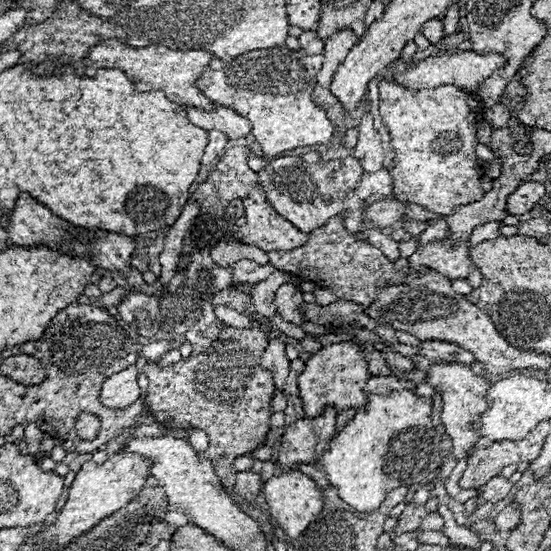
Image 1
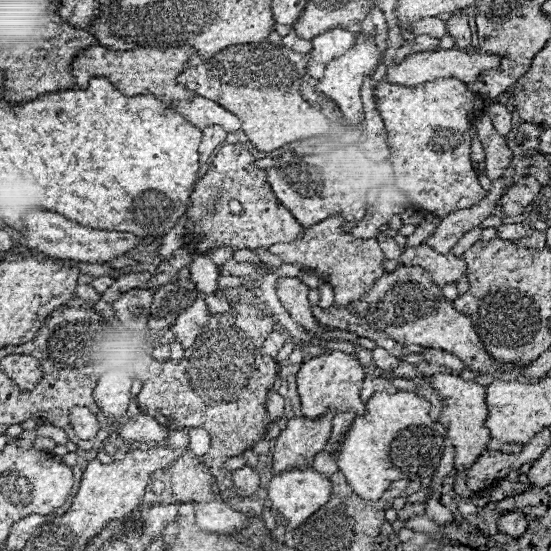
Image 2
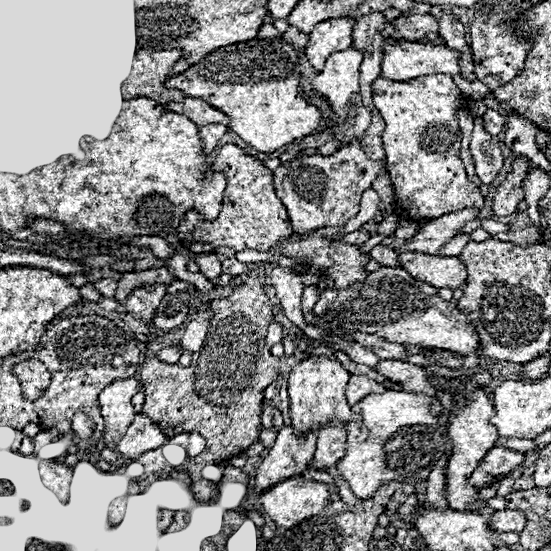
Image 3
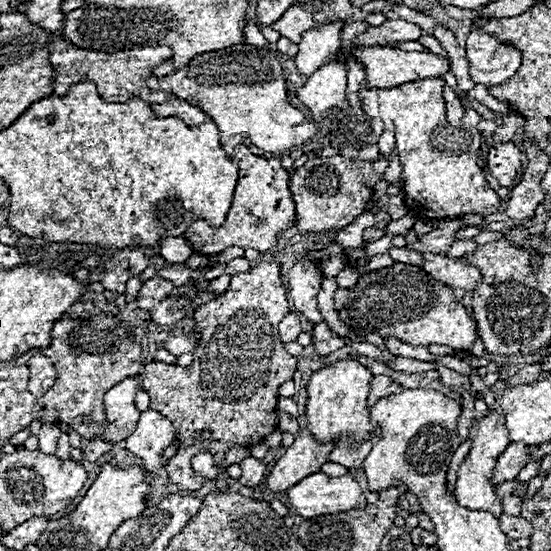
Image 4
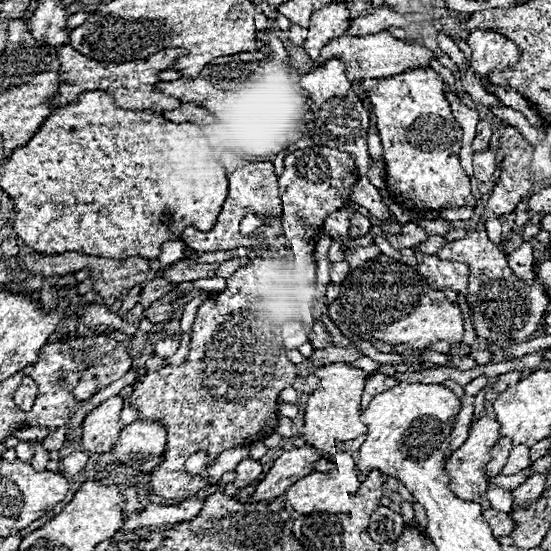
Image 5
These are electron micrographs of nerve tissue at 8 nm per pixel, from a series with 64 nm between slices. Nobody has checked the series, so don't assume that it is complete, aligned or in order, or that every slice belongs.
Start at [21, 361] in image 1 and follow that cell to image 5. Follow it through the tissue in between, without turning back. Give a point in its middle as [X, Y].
[27, 396]

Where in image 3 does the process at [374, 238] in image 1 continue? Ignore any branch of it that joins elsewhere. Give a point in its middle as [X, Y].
[388, 258]

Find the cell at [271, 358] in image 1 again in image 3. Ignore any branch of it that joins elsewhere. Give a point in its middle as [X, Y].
[275, 333]

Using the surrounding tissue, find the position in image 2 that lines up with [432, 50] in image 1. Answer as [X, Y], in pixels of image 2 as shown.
[437, 47]

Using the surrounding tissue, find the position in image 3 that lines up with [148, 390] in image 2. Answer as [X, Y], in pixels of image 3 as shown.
[155, 392]

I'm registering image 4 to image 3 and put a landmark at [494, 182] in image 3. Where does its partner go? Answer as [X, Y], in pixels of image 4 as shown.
[513, 182]

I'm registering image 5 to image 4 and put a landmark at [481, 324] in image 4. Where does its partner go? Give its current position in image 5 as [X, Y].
[472, 320]

